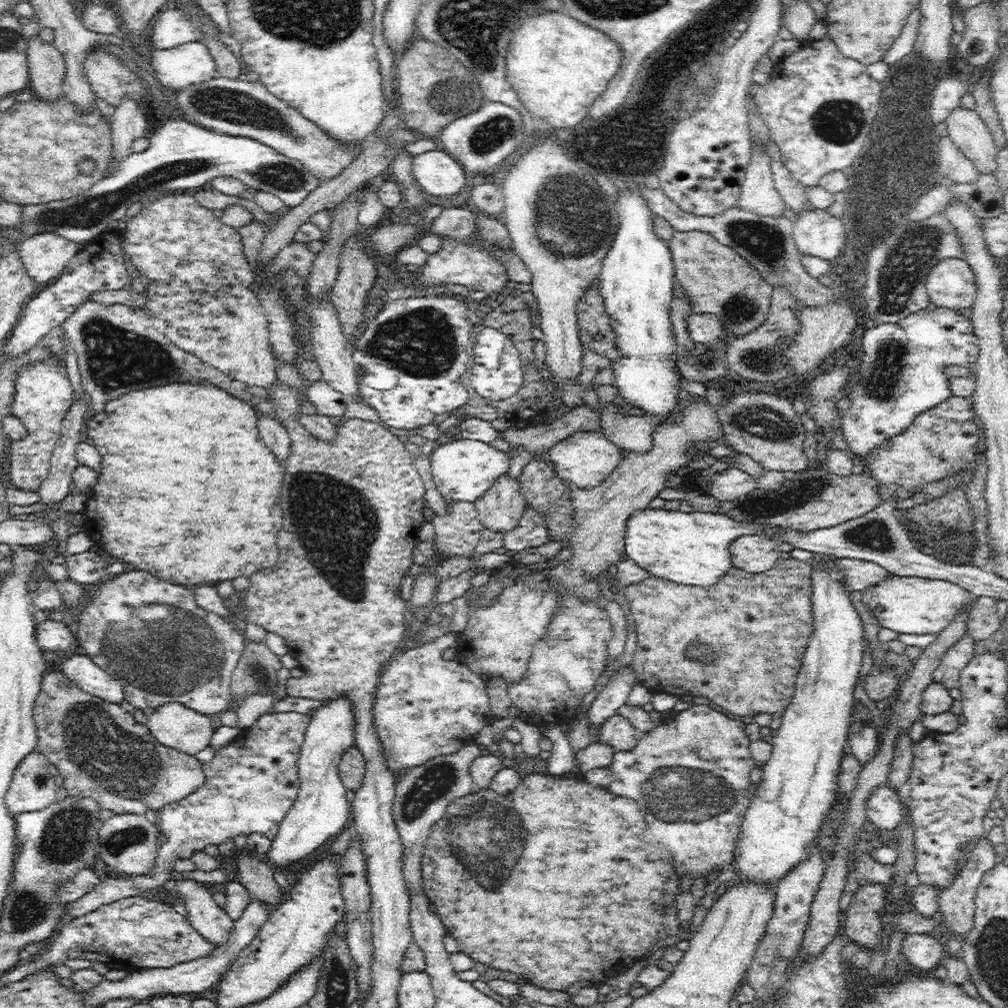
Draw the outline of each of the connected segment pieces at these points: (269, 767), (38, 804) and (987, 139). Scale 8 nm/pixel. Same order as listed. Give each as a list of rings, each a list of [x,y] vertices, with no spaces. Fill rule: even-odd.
[[[276,712],[264,713],[256,722],[242,732],[224,747],[215,749],[214,757],[203,767],[206,773],[205,782],[199,786],[193,794],[182,798],[178,802],[172,802],[158,810],[158,828],[162,829],[162,838],[159,845],[156,866],[150,874],[142,876],[106,875],[94,887],[94,890],[66,906],[66,920],[84,916],[87,912],[96,910],[103,904],[108,904],[121,898],[136,895],[151,895],[152,890],[156,892],[158,886],[164,886],[167,880],[172,878],[174,862],[180,858],[191,858],[191,856],[208,844],[218,846],[238,834],[250,836],[254,832],[260,832],[273,839],[278,832],[280,823],[284,820],[286,813],[297,800],[300,788],[297,760],[300,756],[301,742],[304,740],[305,732],[313,713],[300,714],[299,712]]]
[[[36,750],[29,752],[13,770],[10,790],[6,792],[6,810],[10,814],[42,810],[56,802],[56,779],[48,769],[49,760]]]
[[[958,108],[946,120],[948,137],[973,162],[980,175],[995,174],[998,146],[977,112]]]

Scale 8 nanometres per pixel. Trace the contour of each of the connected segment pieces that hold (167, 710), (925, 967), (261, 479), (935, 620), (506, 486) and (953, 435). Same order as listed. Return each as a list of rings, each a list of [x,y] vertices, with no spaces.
[[[166,702],[147,717],[145,725],[164,746],[195,755],[206,746],[214,733],[212,720],[180,702]]]
[[[907,934],[903,938],[901,954],[911,966],[922,972],[937,968],[947,956],[940,934]]]
[[[176,382],[162,386],[146,388],[122,394],[106,404],[106,410],[98,412],[85,422],[85,435],[93,440],[93,445],[101,456],[97,470],[97,483],[88,494],[83,532],[90,536],[96,547],[102,547],[128,568],[148,572],[164,581],[195,587],[198,585],[215,586],[222,580],[234,580],[237,577],[250,577],[262,569],[270,568],[279,558],[276,546],[276,534],[282,528],[282,480],[285,466],[270,452],[262,442],[257,427],[258,412],[247,398],[236,398],[231,393],[208,384],[207,382]]]
[[[898,577],[889,578],[877,586],[870,586],[861,592],[862,602],[874,611],[880,625],[899,634],[938,634],[942,632],[960,610],[964,610],[975,598],[960,586],[944,580],[928,578]]]
[[[508,473],[499,476],[474,503],[483,527],[503,534],[514,530],[527,510],[519,479]]]
[[[950,395],[934,408],[918,414],[914,422],[902,434],[884,440],[882,446],[874,448],[868,456],[862,458],[869,467],[870,475],[878,481],[878,491],[880,491],[882,500],[893,499],[894,497],[900,500],[911,497],[932,481],[945,479],[962,469],[968,469],[971,464],[974,464],[976,452],[978,452],[976,446],[979,434],[974,418],[976,415],[973,413],[968,397]]]

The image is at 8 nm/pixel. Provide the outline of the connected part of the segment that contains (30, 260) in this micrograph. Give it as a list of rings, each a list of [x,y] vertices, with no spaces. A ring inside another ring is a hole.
[[[39,232],[22,239],[17,246],[28,274],[34,279],[34,283],[42,288],[62,274],[62,270],[80,252],[84,244],[68,241],[66,237],[56,233]]]

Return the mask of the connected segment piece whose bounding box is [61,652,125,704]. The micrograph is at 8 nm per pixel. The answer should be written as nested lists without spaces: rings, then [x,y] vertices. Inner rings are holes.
[[[83,652],[68,657],[61,667],[63,673],[84,692],[116,704],[125,699],[123,686]]]

